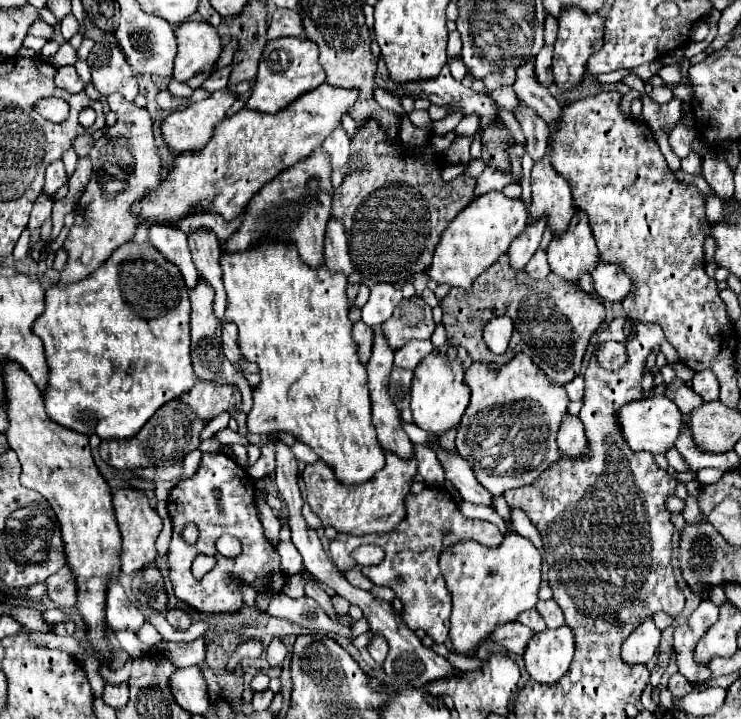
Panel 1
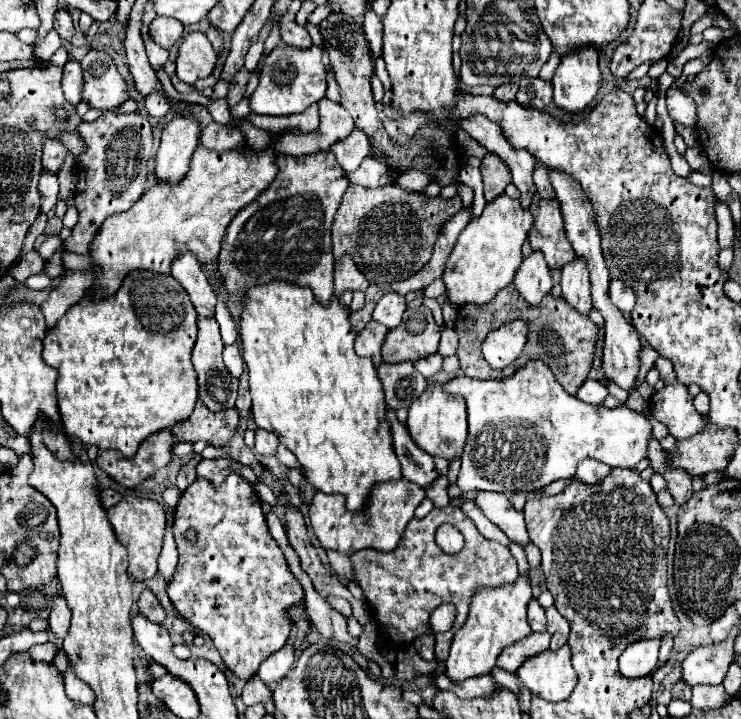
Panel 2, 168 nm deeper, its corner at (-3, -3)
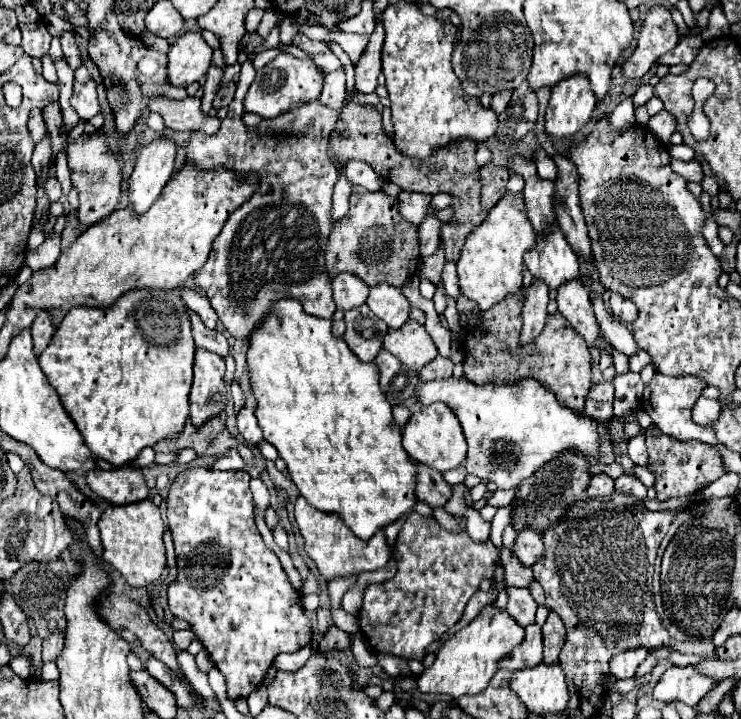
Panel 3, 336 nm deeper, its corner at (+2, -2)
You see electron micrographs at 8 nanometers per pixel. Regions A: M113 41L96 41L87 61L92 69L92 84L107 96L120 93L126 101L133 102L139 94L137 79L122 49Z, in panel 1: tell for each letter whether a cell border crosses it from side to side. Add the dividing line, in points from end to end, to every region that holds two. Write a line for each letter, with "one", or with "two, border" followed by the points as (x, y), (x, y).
A: one

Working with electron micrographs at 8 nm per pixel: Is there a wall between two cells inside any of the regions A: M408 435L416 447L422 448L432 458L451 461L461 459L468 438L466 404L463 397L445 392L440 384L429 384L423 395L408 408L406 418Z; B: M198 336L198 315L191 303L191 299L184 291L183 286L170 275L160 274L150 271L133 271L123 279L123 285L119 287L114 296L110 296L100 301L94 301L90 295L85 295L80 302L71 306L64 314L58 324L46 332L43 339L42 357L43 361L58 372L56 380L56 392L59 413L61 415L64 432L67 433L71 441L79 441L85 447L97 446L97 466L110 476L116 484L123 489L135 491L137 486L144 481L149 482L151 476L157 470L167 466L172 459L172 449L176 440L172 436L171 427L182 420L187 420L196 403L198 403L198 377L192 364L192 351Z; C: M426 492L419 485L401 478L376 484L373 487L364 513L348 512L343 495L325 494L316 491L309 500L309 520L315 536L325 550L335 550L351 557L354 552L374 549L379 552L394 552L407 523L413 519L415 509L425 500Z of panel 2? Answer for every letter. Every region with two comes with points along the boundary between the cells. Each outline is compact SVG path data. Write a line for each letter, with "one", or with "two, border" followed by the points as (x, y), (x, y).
A: one
B: two, border (169, 429), (162, 429), (149, 435), (130, 458), (124, 458), (115, 450), (100, 449)
C: one

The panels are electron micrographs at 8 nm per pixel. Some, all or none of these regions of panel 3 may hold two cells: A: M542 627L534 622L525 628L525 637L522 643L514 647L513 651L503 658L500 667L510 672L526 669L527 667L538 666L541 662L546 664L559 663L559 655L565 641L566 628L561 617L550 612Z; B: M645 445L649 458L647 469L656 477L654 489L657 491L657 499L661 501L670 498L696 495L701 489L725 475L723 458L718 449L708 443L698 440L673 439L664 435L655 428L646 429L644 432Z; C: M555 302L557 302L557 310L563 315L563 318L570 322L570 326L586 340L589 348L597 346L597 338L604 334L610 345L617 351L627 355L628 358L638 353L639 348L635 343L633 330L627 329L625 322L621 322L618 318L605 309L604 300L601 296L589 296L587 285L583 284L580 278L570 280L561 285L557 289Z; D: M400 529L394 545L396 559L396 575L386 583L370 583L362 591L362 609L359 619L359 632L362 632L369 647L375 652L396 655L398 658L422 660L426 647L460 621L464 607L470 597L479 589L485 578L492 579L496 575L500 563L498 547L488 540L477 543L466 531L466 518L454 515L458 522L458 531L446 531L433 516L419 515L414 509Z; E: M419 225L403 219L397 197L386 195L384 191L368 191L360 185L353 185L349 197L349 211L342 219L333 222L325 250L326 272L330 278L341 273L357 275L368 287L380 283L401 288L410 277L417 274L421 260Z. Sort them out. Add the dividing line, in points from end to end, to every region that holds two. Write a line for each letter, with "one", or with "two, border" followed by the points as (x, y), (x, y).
A: two, border (541, 627), (542, 644), (543, 661)
B: one
C: two, border (591, 296), (590, 305), (601, 333)
D: one
E: one

